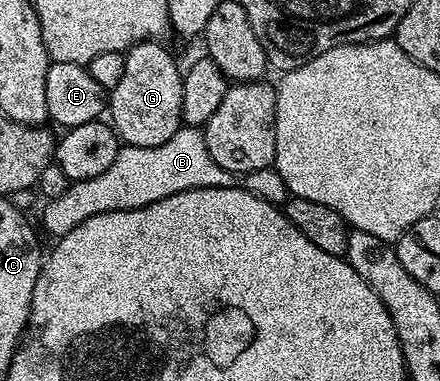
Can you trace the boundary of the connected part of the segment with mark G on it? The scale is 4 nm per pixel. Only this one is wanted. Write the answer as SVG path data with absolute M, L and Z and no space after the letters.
M160 40L135 42L128 47L124 54L124 67L122 68L122 80L110 92L110 125L119 136L125 146L137 146L138 148L158 148L158 144L166 144L174 132L178 132L183 123L182 116L182 84L184 75L182 66L172 59L170 51L164 47Z

